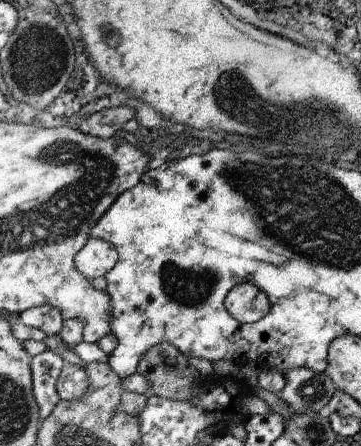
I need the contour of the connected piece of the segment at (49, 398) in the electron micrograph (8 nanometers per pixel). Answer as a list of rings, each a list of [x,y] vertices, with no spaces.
[[[45,349],[33,359],[33,379],[35,379],[35,401],[39,405],[39,421],[43,423],[61,401],[57,395],[57,377],[63,369],[61,357]]]

